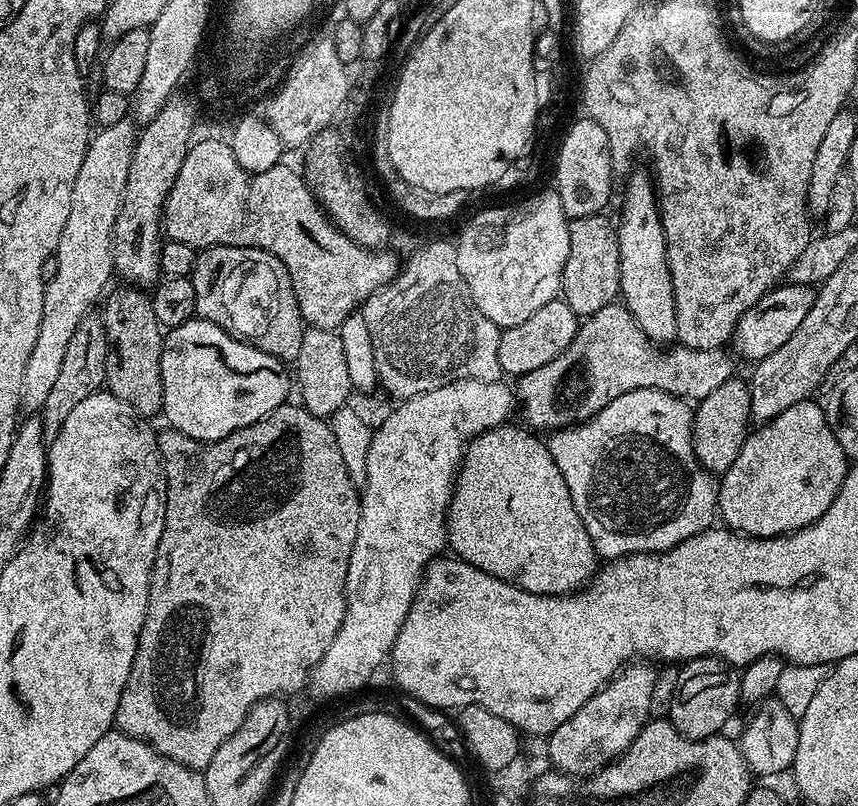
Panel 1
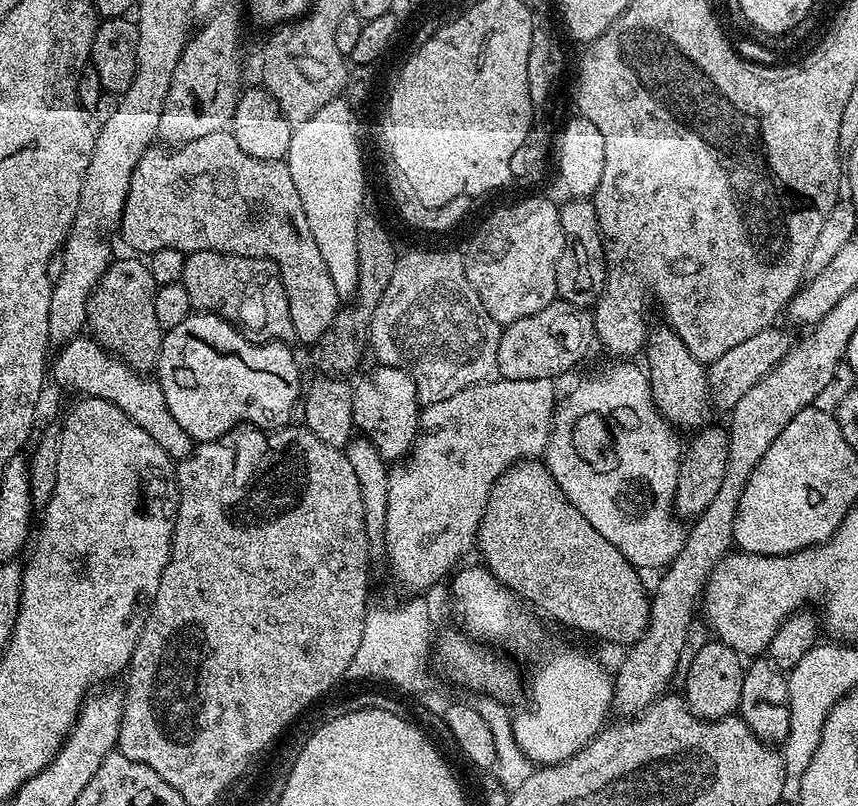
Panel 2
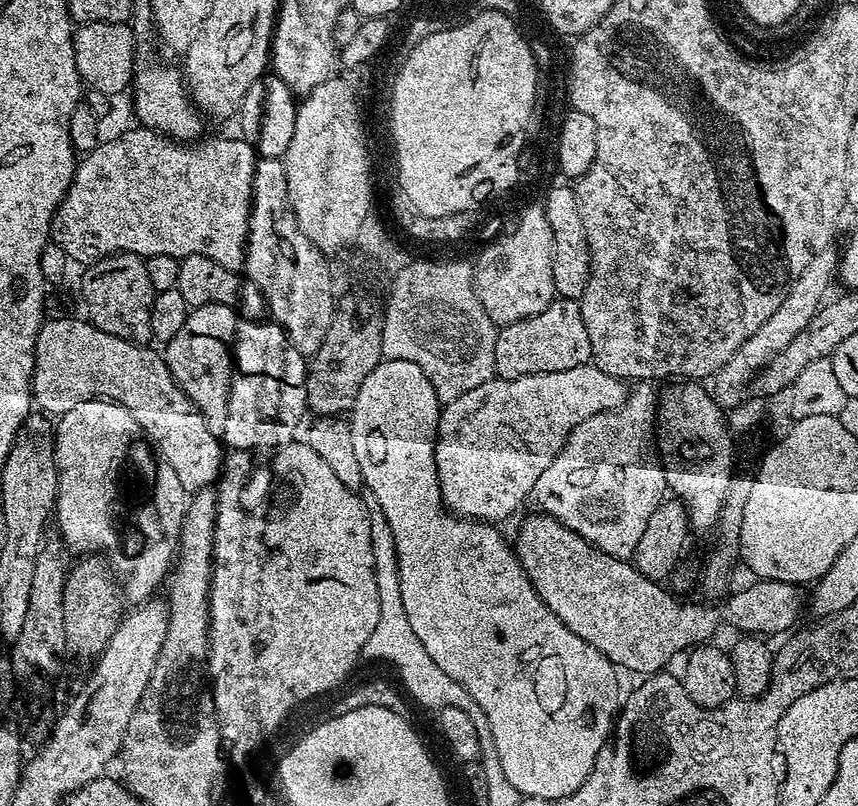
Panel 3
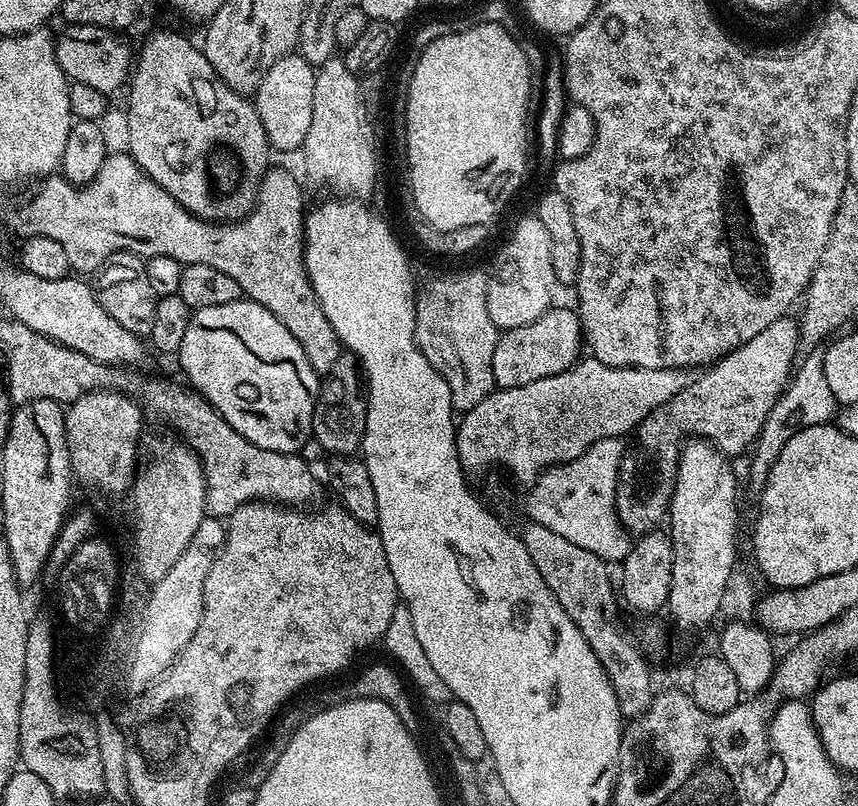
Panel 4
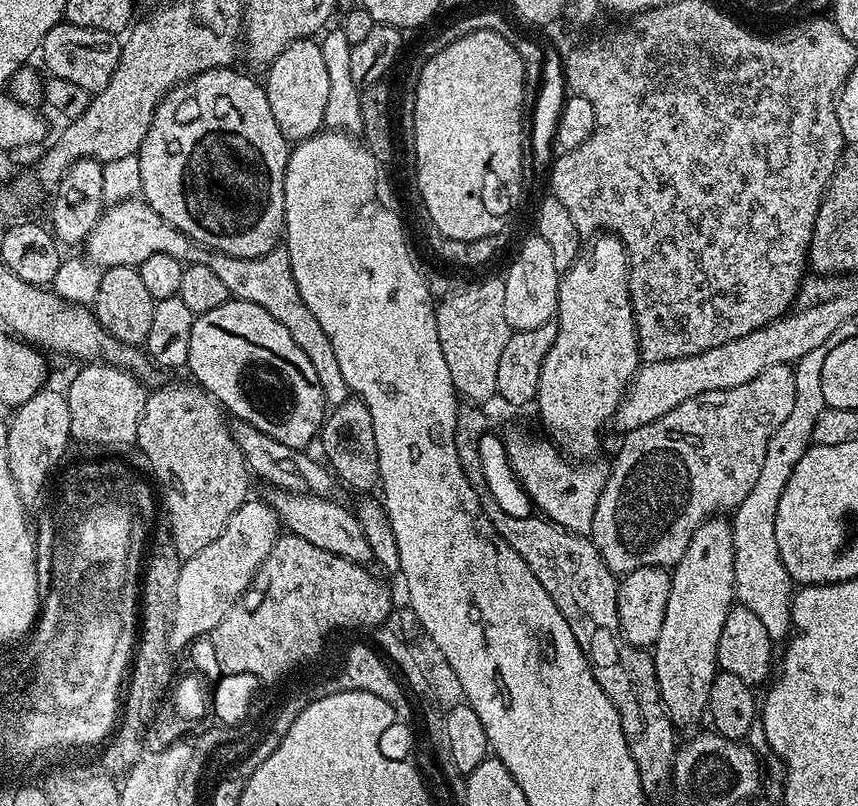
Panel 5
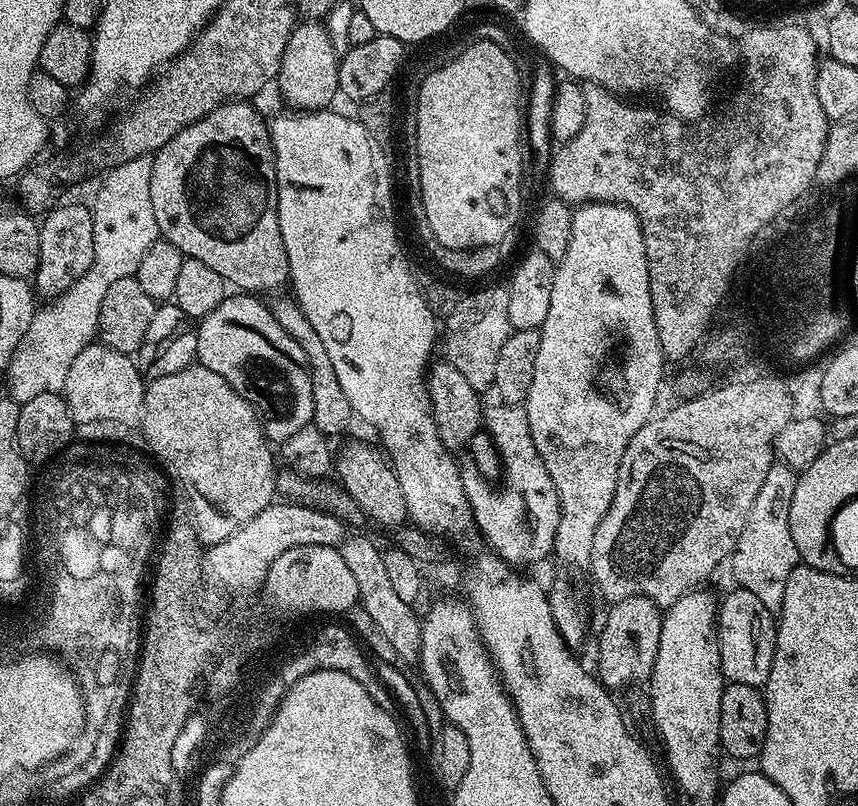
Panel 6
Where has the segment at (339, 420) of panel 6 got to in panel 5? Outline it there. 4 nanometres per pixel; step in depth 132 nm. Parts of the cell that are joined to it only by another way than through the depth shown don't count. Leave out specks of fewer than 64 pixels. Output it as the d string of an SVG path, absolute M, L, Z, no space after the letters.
M131 198L105 207L104 211L100 213L99 222L88 234L87 248L87 259L101 269L114 266L139 266L142 262L146 262L146 258L150 258L150 254L170 254L170 258L178 258L185 265L205 264L210 266L210 270L214 270L214 274L218 274L218 278L226 285L226 290L235 299L254 302L258 306L262 306L262 310L266 310L266 314L270 314L270 318L282 322L282 326L286 326L286 330L290 330L290 338L294 338L294 342L298 342L302 354L306 354L306 358L310 358L310 366L314 366L314 374L318 374L318 386L322 386L322 394L329 405L335 406L343 400L349 399L348 383L346 378L342 378L342 370L338 366L338 357L334 354L334 346L330 346L330 338L326 338L326 330L322 330L322 326L318 326L318 318L314 318L314 314L310 314L310 310L306 310L306 302L302 302L302 294L298 294L298 282L294 282L290 258L283 247L277 246L271 252L267 252L265 256L258 258L234 258L221 252L214 252L211 248L203 248L201 244L194 243L189 236L182 234L174 226L170 226L170 222L161 218L149 204L144 203L143 199Z

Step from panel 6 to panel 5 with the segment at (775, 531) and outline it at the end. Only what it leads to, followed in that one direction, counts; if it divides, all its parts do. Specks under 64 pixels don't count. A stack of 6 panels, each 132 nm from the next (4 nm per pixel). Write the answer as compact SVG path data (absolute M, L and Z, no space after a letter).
M825 340L821 346L795 363L794 407L791 408L786 422L782 422L782 426L774 430L766 446L766 458L762 462L762 471L758 473L758 482L754 482L750 494L742 498L742 502L730 516L734 538L736 600L760 619L766 634L770 634L773 642L787 641L793 631L794 595L794 581L786 566L782 566L782 554L778 554L778 542L774 542L774 514L778 514L778 501L782 498L782 490L786 490L786 482L790 482L790 474L794 474L794 466L798 466L798 458L802 458L802 454L806 454L812 444L814 422L818 422L818 414L822 414L826 406L822 398L821 372L826 355L834 347L835 344L828 344Z

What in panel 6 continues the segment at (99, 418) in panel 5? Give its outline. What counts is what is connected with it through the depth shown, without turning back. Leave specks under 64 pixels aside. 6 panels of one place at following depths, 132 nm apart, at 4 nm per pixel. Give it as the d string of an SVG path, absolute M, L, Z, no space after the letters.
M99 342L90 343L70 365L70 372L66 377L65 388L62 391L64 401L68 403L68 409L72 415L72 427L75 435L84 442L116 442L121 438L119 436L128 436L133 431L134 433L140 427L140 415L142 414L142 406L144 405L144 389L146 387L145 377L141 376L140 369L136 367L135 359L129 353L119 352L113 348L108 348L105 344Z

